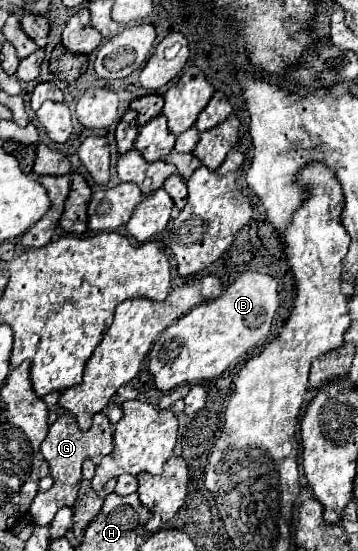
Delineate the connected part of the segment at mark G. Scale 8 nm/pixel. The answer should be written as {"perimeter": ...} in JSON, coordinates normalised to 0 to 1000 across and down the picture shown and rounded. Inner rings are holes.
{"perimeter":[[[176,748],[142,773],[137,773],[137,788],[115,806],[115,824],[120,831],[137,838],[142,849],[142,868],[148,868],[148,882],[142,889],[103,897],[81,929],[98,940],[103,955],[131,955],[142,951],[154,929],[176,918],[204,918],[215,907],[215,893],[221,893],[221,875],[226,875],[226,846],[243,831],[282,831],[310,824],[316,817],[316,770],[304,766],[293,748],[265,751],[260,759],[260,773],[249,780],[221,780],[209,755]]]}

